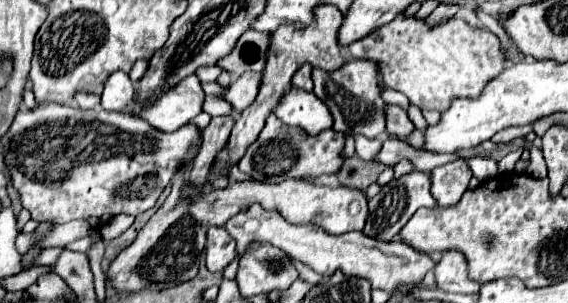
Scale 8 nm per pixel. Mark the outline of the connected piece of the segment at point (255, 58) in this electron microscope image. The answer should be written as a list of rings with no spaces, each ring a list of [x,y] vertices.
[[[247,31],[237,41],[237,47],[221,59],[217,65],[225,71],[231,71],[233,77],[243,75],[245,71],[263,71],[265,69],[265,53],[269,51],[271,33]]]

